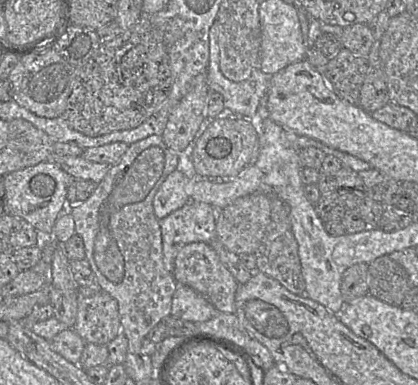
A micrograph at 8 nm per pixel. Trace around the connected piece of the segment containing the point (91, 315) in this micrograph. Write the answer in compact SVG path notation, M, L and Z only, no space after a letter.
M102 290L80 299L72 329L86 344L107 345L112 342L121 332L117 301Z

